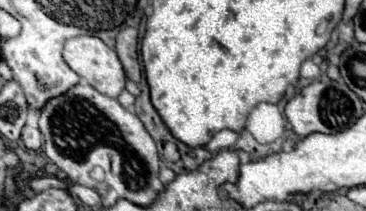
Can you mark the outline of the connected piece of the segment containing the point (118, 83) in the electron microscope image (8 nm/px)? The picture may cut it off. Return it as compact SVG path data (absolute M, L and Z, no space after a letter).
M76 36L64 44L66 64L82 76L98 92L118 98L124 90L124 70L112 48L108 48L100 38Z

